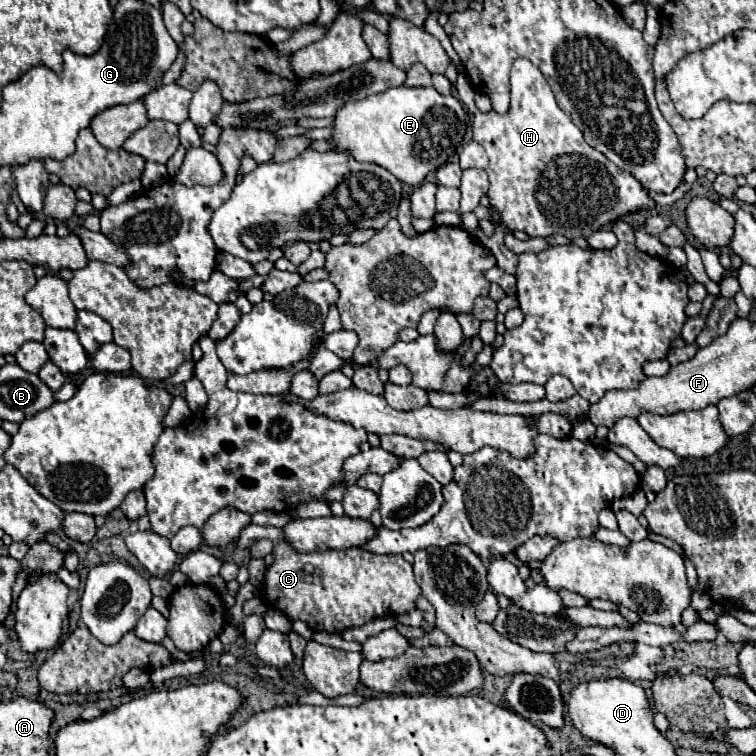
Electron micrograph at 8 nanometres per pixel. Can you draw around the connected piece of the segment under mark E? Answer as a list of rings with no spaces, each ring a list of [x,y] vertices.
[[[392,87],[338,109],[332,139],[338,151],[348,151],[356,161],[376,163],[414,187],[456,153],[464,133],[466,113],[454,95],[440,95],[434,87]]]

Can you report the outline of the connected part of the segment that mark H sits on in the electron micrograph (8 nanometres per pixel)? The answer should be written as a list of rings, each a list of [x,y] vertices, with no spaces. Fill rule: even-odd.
[[[520,57],[512,63],[510,111],[506,115],[498,115],[496,111],[480,113],[470,97],[460,95],[460,99],[470,107],[474,141],[484,147],[490,159],[490,165],[486,169],[490,177],[490,205],[500,211],[502,221],[512,231],[520,229],[530,237],[546,237],[552,233],[560,233],[564,237],[588,237],[624,213],[654,207],[654,201],[644,193],[636,177],[632,177],[628,171],[622,171],[618,165],[608,161],[600,151],[584,141],[580,129],[558,107],[546,77],[540,73],[540,69],[536,69],[536,65],[532,65],[532,61]]]

